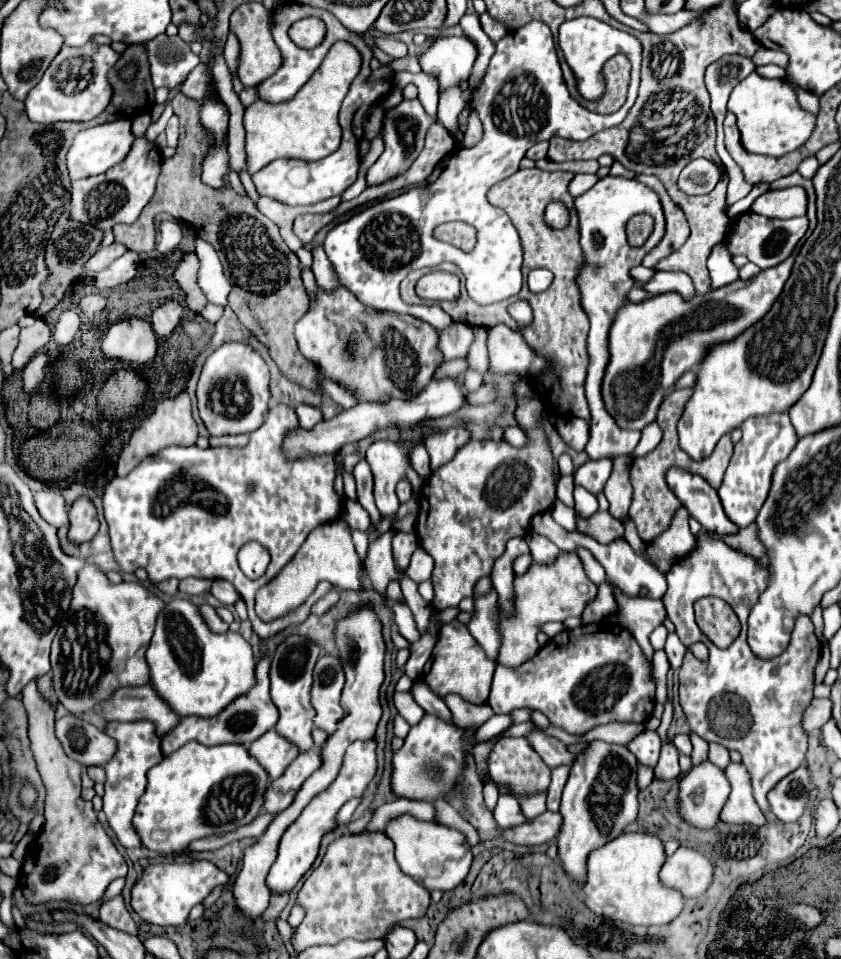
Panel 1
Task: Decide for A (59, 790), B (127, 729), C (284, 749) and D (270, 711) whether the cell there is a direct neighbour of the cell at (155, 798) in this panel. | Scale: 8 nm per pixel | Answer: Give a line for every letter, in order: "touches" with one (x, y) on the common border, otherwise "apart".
A: apart
B: touches (138, 800)
C: touches (258, 763)
D: touches (205, 745)

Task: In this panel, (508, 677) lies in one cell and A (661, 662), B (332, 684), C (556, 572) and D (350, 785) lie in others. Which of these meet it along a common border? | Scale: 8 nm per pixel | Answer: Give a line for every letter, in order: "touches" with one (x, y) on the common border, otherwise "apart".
A: touches (653, 680)
B: apart
C: touches (500, 648)
D: apart

